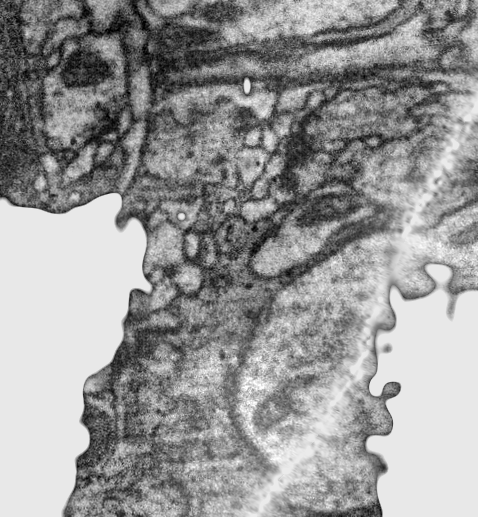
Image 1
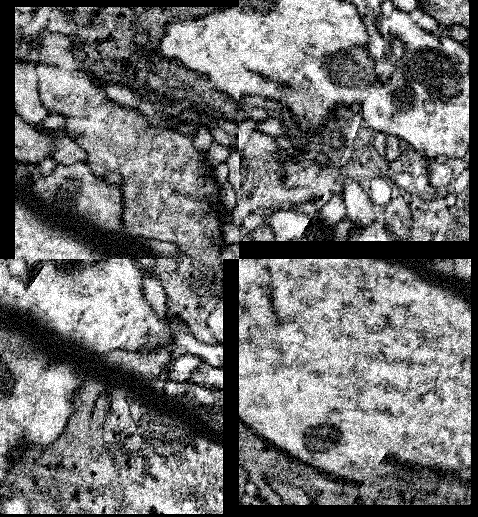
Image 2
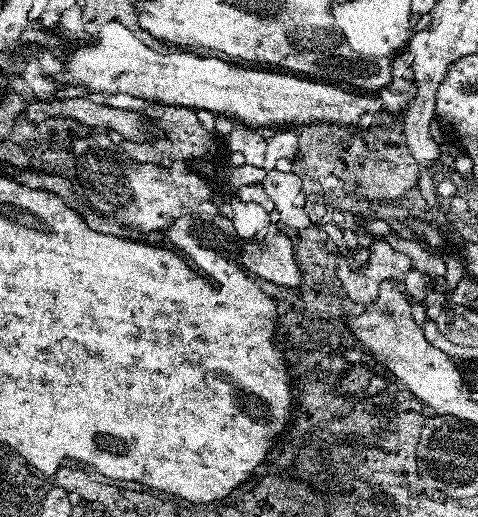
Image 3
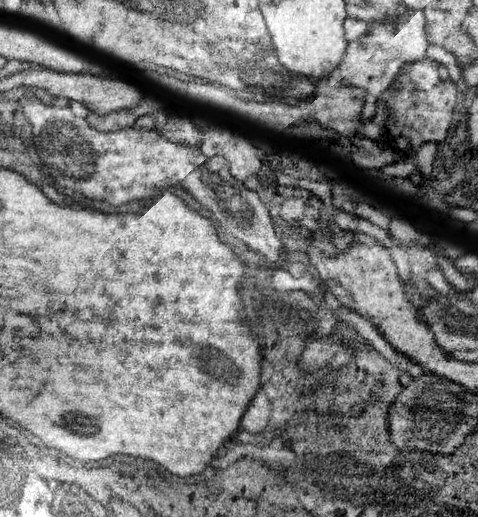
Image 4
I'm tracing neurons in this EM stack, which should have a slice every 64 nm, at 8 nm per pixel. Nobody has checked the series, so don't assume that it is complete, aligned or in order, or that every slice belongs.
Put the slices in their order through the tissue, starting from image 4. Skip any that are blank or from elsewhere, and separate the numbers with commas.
4, 3, 1, 2

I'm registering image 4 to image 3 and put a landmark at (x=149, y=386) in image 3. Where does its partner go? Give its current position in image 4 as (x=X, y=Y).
(x=124, y=363)

